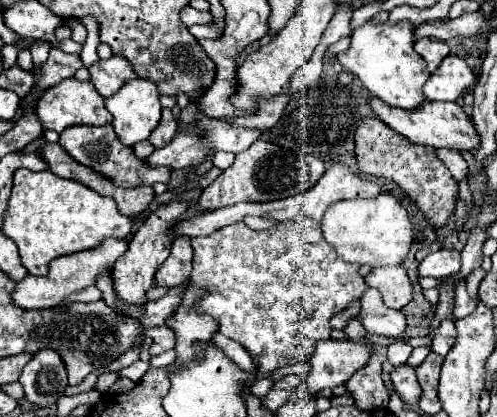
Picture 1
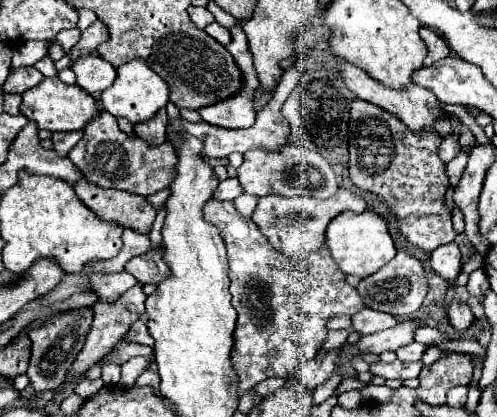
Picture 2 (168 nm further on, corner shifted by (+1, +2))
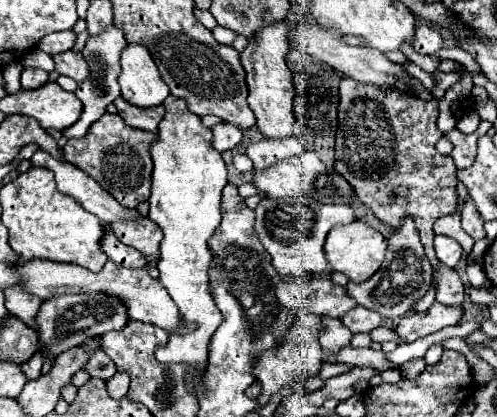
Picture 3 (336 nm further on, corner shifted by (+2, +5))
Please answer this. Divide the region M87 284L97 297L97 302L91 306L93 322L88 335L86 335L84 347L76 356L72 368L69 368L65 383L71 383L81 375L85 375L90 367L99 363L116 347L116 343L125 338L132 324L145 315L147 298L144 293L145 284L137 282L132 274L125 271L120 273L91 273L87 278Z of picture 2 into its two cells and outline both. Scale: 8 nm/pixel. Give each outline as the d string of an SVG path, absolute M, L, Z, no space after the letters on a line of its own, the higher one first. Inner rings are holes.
M122 271L120 273L91 273L87 278L87 284L101 302L113 303L133 284L137 284L137 281L132 274Z
M140 282L133 284L128 291L119 296L113 303L103 303L100 299L91 306L93 309L93 322L91 328L86 335L86 341L76 360L69 368L69 372L65 383L76 381L81 375L101 361L112 349L116 347L116 343L125 338L125 335L130 331L130 327L136 320L145 315L145 301L147 295L144 293L144 285Z

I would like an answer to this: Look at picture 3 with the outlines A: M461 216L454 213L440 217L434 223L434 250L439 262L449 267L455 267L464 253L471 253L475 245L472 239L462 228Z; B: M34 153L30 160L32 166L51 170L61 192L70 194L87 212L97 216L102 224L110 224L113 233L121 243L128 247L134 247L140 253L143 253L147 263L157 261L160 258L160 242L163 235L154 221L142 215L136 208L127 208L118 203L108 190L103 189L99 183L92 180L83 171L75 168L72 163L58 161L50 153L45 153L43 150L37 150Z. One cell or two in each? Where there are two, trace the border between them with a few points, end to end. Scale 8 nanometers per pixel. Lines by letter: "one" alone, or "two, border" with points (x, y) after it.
A: two, border (436, 234), (443, 233), (452, 236), (460, 244), (464, 252)
B: two, border (146, 217), (117, 220), (110, 224)

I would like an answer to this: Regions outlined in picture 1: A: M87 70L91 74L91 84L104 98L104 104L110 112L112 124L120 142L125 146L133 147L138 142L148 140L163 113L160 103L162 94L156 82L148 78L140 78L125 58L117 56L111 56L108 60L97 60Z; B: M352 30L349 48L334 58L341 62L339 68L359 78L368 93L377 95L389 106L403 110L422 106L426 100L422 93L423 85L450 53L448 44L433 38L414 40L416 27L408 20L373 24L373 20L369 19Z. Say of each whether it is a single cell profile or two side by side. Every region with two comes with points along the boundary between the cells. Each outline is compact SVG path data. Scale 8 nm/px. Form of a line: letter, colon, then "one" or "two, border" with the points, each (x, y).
A: two, border (136, 75), (120, 86), (104, 99)
B: two, border (416, 40), (413, 43), (413, 47), (424, 61), (430, 73)

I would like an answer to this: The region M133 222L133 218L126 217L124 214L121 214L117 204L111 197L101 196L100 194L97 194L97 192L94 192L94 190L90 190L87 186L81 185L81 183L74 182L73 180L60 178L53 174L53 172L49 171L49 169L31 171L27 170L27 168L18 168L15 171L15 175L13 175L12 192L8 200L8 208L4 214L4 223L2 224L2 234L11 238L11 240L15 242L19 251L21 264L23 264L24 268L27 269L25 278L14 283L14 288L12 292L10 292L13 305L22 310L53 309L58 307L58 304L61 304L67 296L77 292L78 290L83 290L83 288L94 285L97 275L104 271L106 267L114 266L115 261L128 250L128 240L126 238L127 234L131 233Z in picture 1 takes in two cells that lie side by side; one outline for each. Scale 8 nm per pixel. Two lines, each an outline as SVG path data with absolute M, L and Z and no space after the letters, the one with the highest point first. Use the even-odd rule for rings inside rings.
M18 168L4 214L2 234L17 245L21 264L33 276L47 275L54 258L94 250L105 239L126 239L133 218L121 214L113 198L101 196L81 183L60 178L48 170Z
M105 239L97 249L54 258L49 263L47 275L33 276L26 273L25 278L14 283L14 288L10 292L13 305L22 310L42 310L58 307L58 304L61 304L67 296L94 285L97 275L104 271L106 267L114 266L115 261L128 250L127 241L127 239Z

